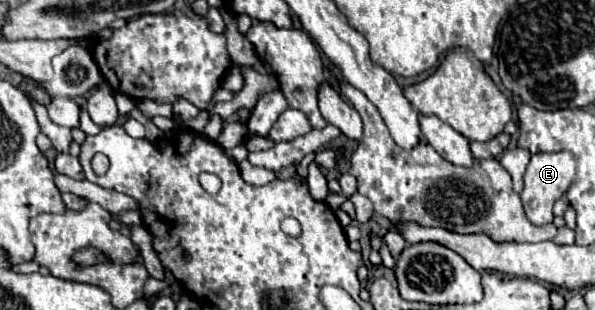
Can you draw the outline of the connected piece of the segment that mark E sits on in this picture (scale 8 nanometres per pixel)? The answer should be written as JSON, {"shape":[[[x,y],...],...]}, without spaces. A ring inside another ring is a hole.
{"shape":[[[560,151],[560,153],[538,153],[532,155],[526,175],[524,175],[524,189],[520,193],[520,199],[524,203],[524,211],[526,217],[530,219],[530,223],[534,225],[546,225],[552,223],[554,215],[552,215],[552,205],[568,191],[572,179],[576,173],[576,159],[572,153]]]}

